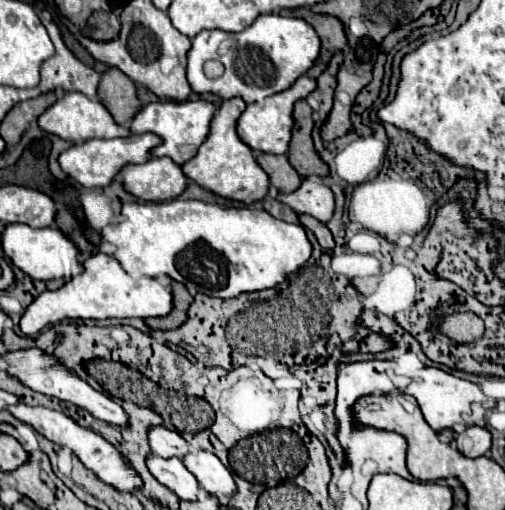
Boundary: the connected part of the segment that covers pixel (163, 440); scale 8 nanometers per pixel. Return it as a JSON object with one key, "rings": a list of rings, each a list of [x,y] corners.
{"rings":[[[162,425],[148,429],[148,445],[152,453],[160,457],[182,457],[182,453],[188,453],[188,443],[180,437],[180,433]]]}

